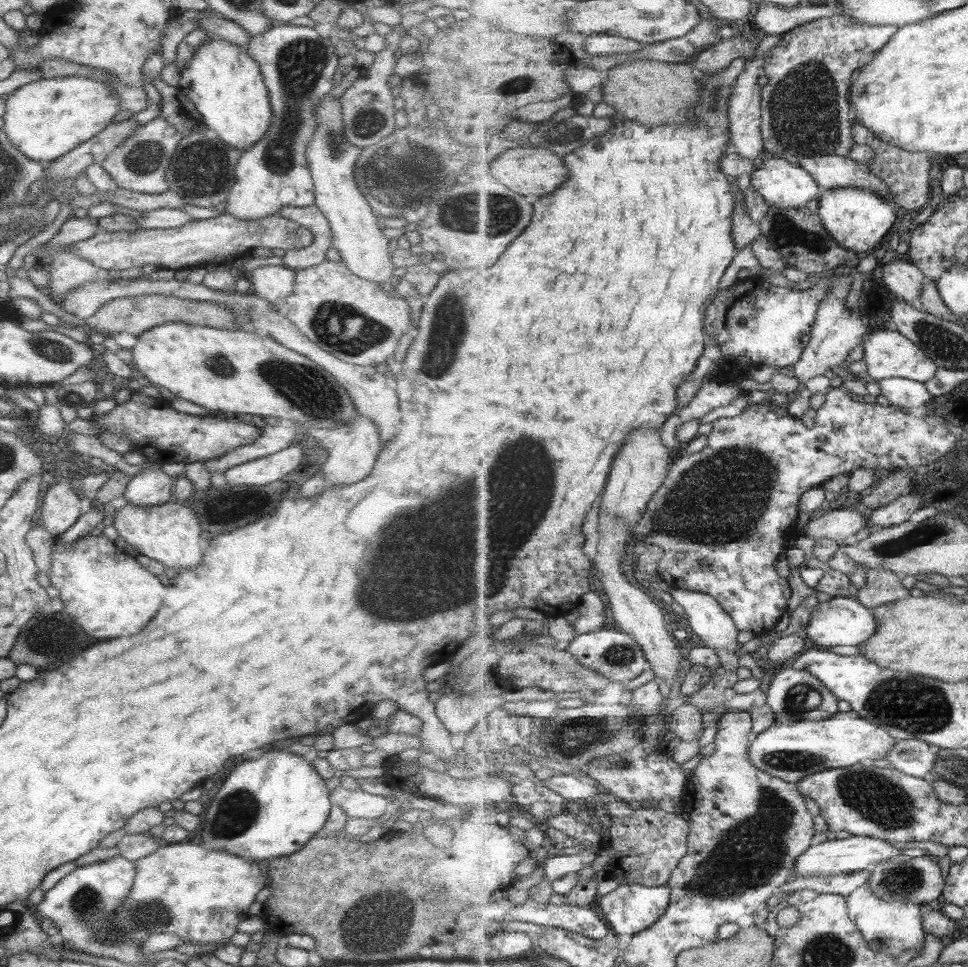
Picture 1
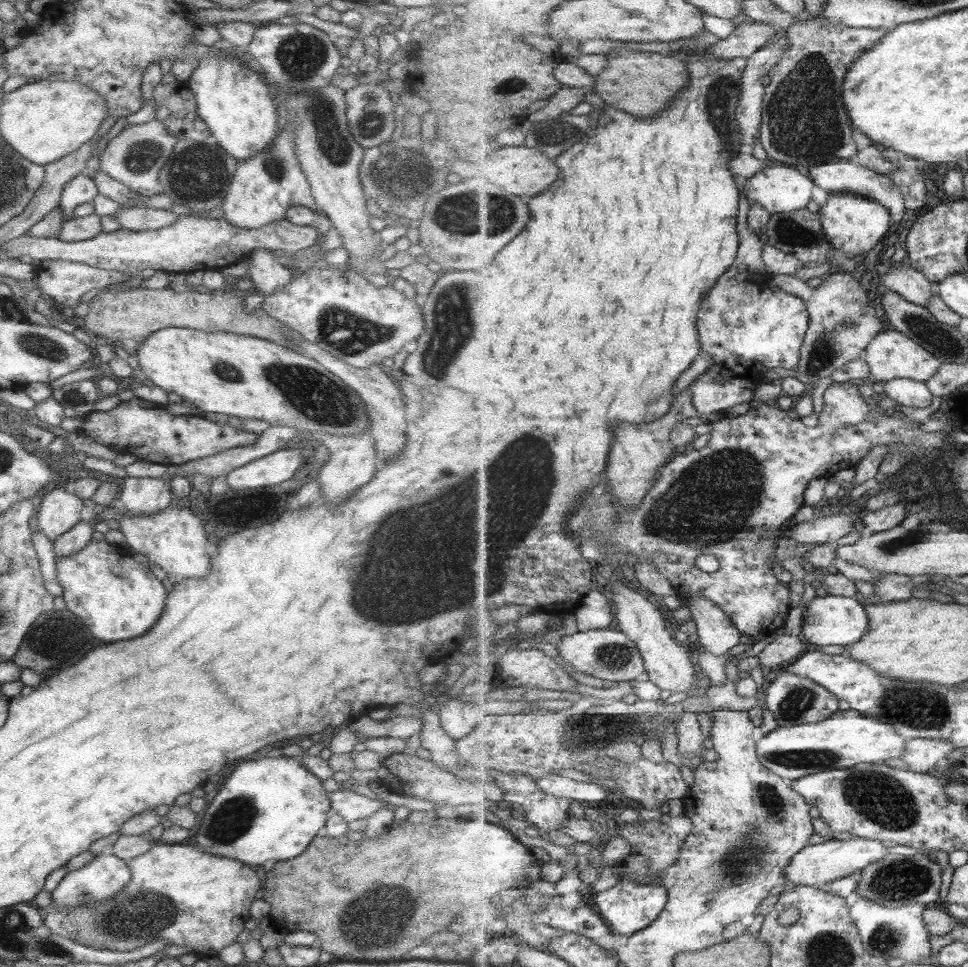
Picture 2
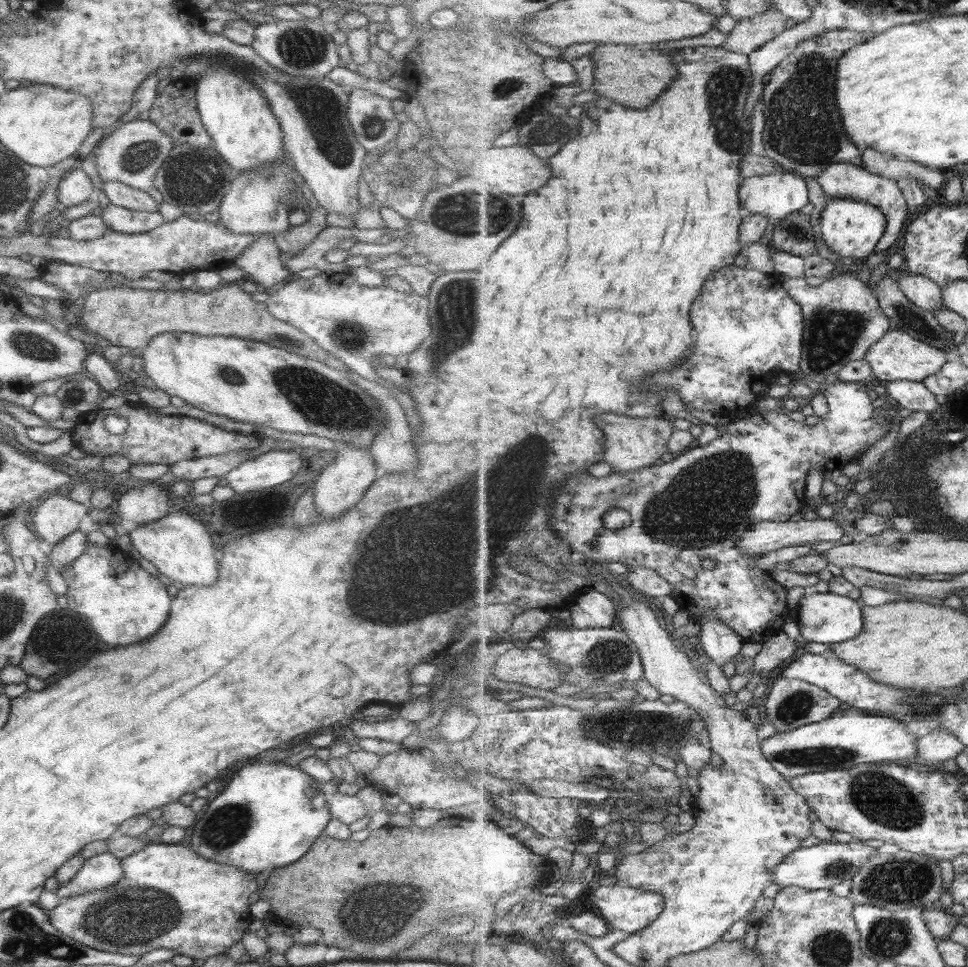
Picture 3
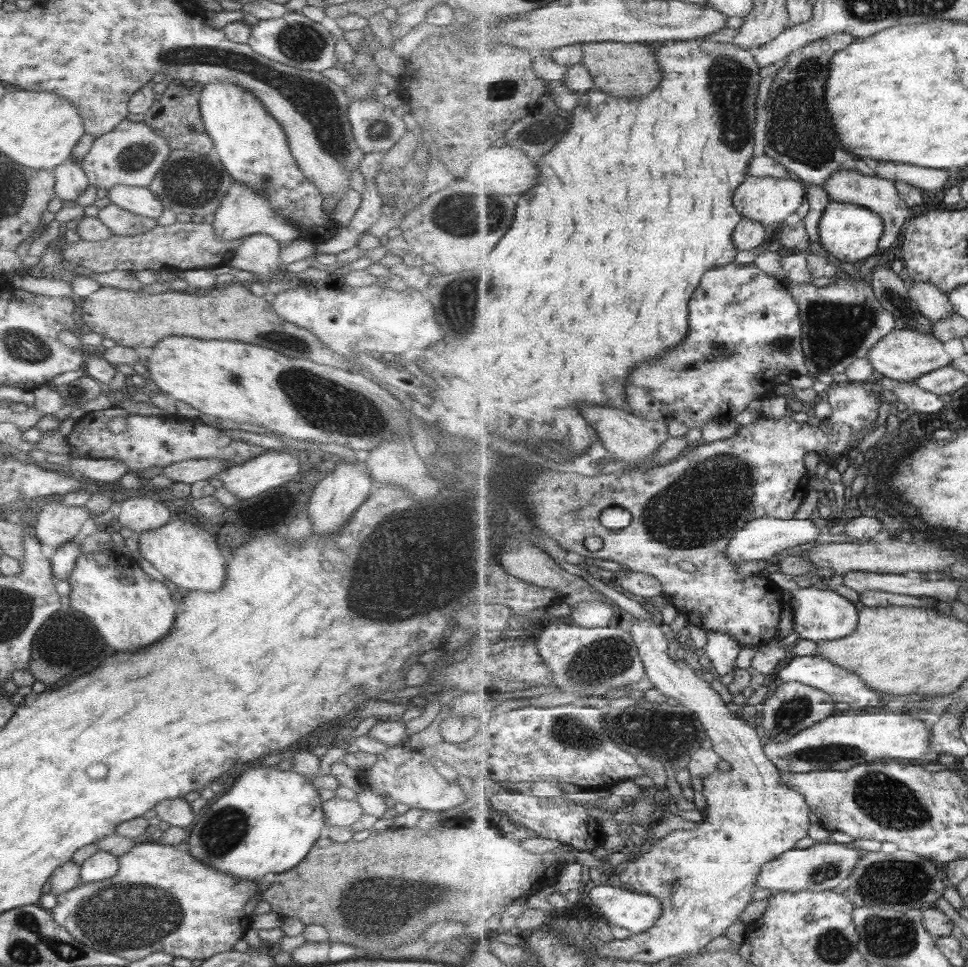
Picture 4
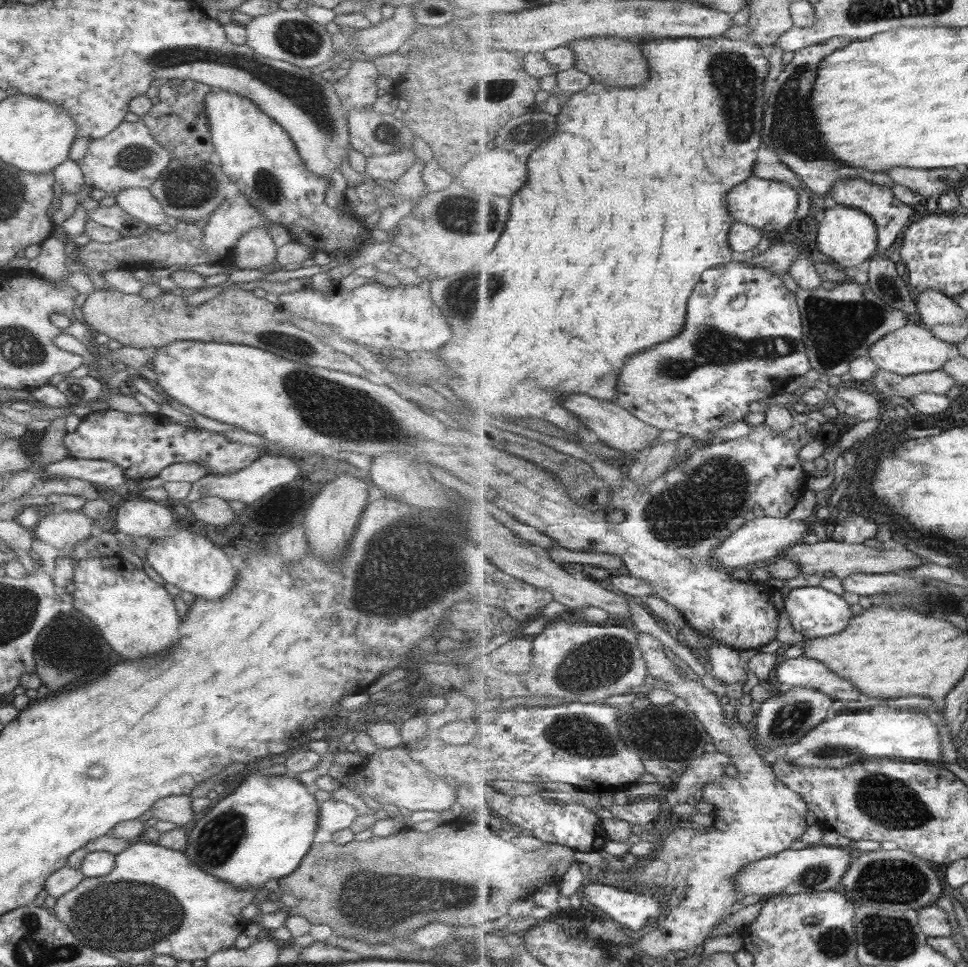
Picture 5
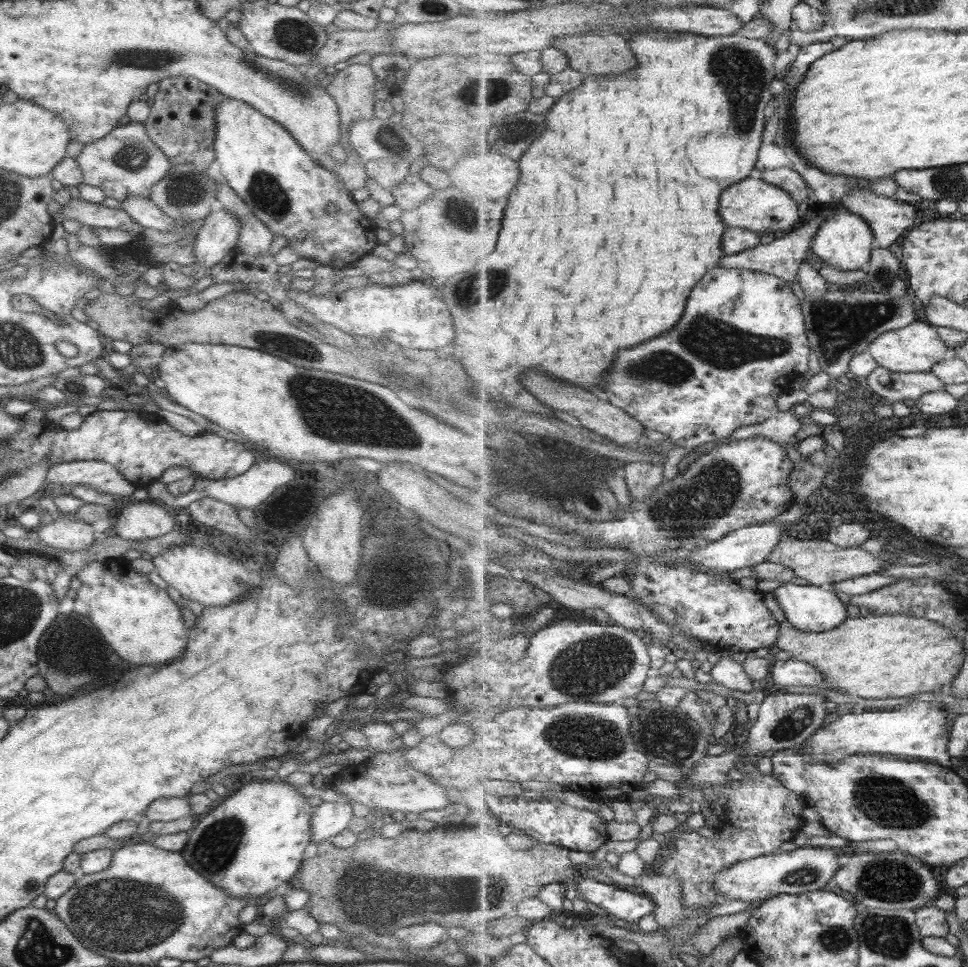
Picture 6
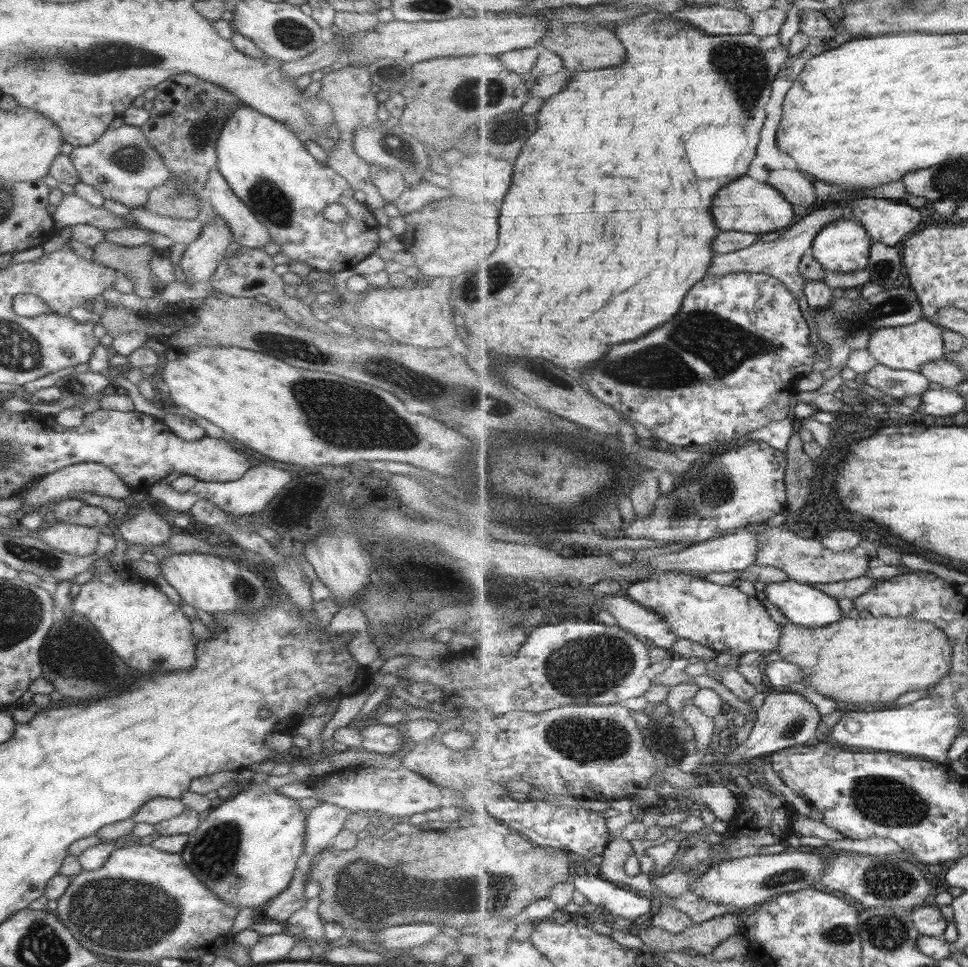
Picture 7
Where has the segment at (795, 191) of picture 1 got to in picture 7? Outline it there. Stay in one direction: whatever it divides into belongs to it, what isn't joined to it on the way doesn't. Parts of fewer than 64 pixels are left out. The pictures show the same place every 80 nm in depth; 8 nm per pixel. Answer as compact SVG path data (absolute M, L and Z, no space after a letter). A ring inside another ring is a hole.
M749 174L723 188L715 196L715 204L711 208L714 221L723 232L737 231L753 234L775 232L781 228L789 228L799 218L793 212L791 201L787 200L778 188L773 188L769 183L759 182Z

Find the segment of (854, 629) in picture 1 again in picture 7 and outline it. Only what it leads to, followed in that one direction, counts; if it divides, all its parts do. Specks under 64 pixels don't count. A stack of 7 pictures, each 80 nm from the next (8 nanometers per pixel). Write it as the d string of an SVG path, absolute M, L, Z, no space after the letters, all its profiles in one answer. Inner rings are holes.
M789 579L773 582L763 592L789 621L803 626L829 626L844 617L837 598L821 592L813 585Z

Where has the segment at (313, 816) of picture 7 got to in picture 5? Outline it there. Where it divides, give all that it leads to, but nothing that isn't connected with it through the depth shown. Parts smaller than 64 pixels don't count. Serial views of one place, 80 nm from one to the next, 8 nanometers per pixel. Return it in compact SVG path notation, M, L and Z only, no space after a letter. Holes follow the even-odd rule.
M327 799L319 804L319 814L317 814L317 826L319 830L325 830L333 834L343 828L348 828L356 818L355 810L349 804L341 801Z

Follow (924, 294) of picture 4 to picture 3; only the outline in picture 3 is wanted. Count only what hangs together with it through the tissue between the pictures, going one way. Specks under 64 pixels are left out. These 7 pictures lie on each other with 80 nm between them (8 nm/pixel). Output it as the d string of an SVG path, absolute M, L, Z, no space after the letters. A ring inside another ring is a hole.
M910 271L902 272L901 275L898 283L905 296L917 307L934 314L946 306L942 288L930 278Z

